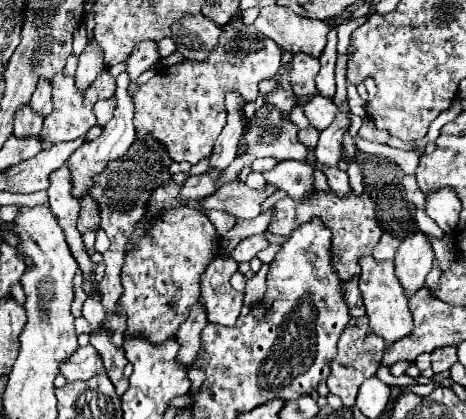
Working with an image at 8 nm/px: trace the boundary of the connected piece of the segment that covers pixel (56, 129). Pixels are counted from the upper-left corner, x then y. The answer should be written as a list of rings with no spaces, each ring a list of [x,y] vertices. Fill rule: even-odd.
[[[58,73],[54,79],[52,79],[52,103],[54,103],[54,109],[52,113],[44,119],[44,127],[42,127],[42,135],[78,135],[78,137],[84,137],[88,133],[90,127],[96,125],[96,117],[92,113],[92,107],[98,99],[110,99],[112,93],[114,93],[114,77],[110,73],[102,73],[94,85],[84,93],[80,95],[74,87],[74,77],[66,77],[62,73]]]

